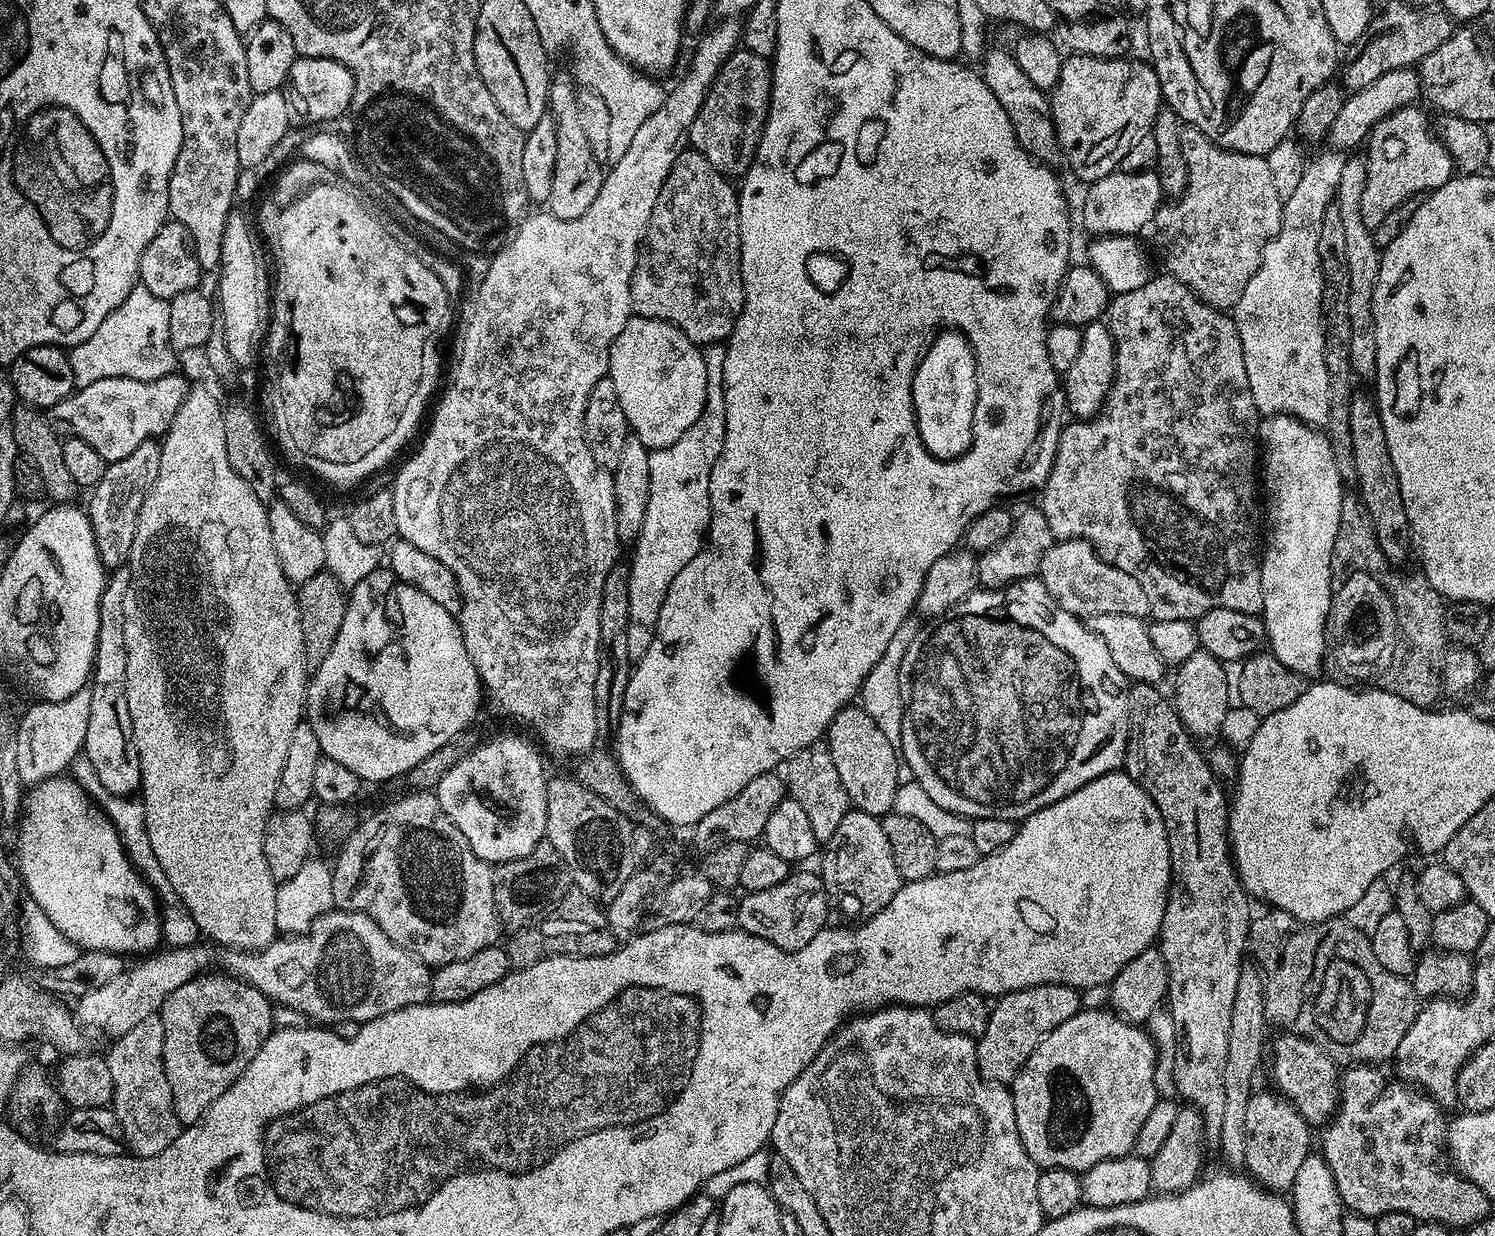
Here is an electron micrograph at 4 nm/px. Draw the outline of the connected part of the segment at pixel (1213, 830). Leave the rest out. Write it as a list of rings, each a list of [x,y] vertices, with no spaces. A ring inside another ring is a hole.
[[[1133,683],[1128,690],[1128,701],[1130,710],[1128,711],[1128,745],[1124,755],[1123,767],[1128,776],[1134,782],[1146,790],[1146,794],[1158,806],[1162,814],[1164,829],[1168,835],[1168,845],[1170,846],[1170,858],[1172,859],[1172,884],[1168,887],[1168,901],[1166,902],[1166,914],[1162,914],[1162,926],[1158,937],[1158,947],[1162,958],[1166,958],[1166,970],[1168,971],[1168,994],[1166,997],[1166,1011],[1174,1018],[1174,1030],[1176,1031],[1176,1053],[1174,1054],[1174,1086],[1176,1096],[1190,1108],[1196,1108],[1200,1112],[1200,1117],[1204,1119],[1204,1139],[1209,1145],[1216,1146],[1220,1143],[1222,1134],[1222,1113],[1226,1111],[1226,1054],[1230,1050],[1230,1018],[1234,1010],[1234,994],[1238,994],[1238,978],[1240,972],[1246,967],[1244,952],[1248,948],[1248,925],[1254,919],[1254,911],[1248,903],[1250,897],[1244,891],[1240,876],[1236,872],[1236,862],[1232,858],[1232,845],[1228,838],[1228,810],[1230,807],[1229,797],[1224,796],[1225,785],[1217,780],[1209,766],[1205,753],[1199,752],[1197,741],[1189,736],[1184,728],[1183,722],[1178,718],[1176,705],[1171,699],[1168,700],[1160,693],[1161,689],[1155,684]]]

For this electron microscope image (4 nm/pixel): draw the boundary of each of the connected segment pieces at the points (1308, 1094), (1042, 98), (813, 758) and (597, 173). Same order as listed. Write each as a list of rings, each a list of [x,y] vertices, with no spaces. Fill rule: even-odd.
[[[1285,1031],[1276,1035],[1280,1036],[1274,1037],[1273,1040],[1271,1037],[1270,1040],[1272,1080],[1277,1084],[1275,1087],[1293,1104],[1298,1114],[1302,1114],[1302,1118],[1308,1125],[1323,1125],[1336,1110],[1340,1095],[1341,1069],[1330,1053],[1323,1052],[1307,1036],[1295,1036],[1293,1032]]]
[[[996,48],[983,57],[982,75],[986,86],[990,86],[990,94],[998,98],[1002,110],[1006,110],[1006,118],[1014,126],[1014,134],[1024,150],[1030,153],[1035,160],[1049,166],[1061,163],[1062,153],[1060,143],[1056,137],[1056,127],[1052,121],[1052,106],[1045,89],[1036,88],[1030,78],[1026,78],[1022,66],[1018,66],[1015,55],[1011,51],[1003,52]]]
[[[817,742],[798,750],[798,754],[781,762],[778,775],[782,778],[787,795],[794,802],[798,802],[798,806],[802,806],[802,811],[814,830],[814,838],[818,842],[827,842],[834,838],[834,830],[838,830],[842,818],[846,818],[850,811],[850,801],[846,786],[842,786],[842,778],[838,778],[834,758],[830,758],[827,743]]]
[[[567,71],[558,74],[556,72],[551,77],[547,111],[558,130],[558,158],[554,161],[554,186],[550,186],[550,198],[546,202],[546,208],[559,220],[582,218],[582,214],[590,210],[594,198],[598,198],[598,190],[602,190],[606,175],[602,162],[596,157],[594,150],[590,150],[590,141],[582,131],[578,119],[577,91],[578,85]]]

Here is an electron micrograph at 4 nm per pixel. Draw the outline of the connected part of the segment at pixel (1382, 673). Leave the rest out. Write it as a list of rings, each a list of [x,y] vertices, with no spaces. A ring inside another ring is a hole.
[[[1345,495],[1342,502],[1342,514],[1338,522],[1338,534],[1334,542],[1334,550],[1332,551],[1332,566],[1337,573],[1344,572],[1344,581],[1339,581],[1338,587],[1332,593],[1332,609],[1328,611],[1328,626],[1326,629],[1326,647],[1324,650],[1324,667],[1325,673],[1329,672],[1333,681],[1349,686],[1371,686],[1380,688],[1383,692],[1394,694],[1399,700],[1410,702],[1419,708],[1431,709],[1436,699],[1441,699],[1444,683],[1442,682],[1442,662],[1444,661],[1444,653],[1450,647],[1450,641],[1446,634],[1446,622],[1444,621],[1444,609],[1446,601],[1444,597],[1438,594],[1438,590],[1434,590],[1434,586],[1430,586],[1430,582],[1425,580],[1423,575],[1403,576],[1400,570],[1393,570],[1387,558],[1382,554],[1382,550],[1376,541],[1374,534],[1374,526],[1370,514],[1366,514],[1366,506],[1360,501],[1359,495]]]

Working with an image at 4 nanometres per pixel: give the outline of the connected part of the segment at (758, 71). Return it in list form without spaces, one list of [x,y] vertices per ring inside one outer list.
[[[737,50],[714,78],[694,126],[690,144],[720,172],[729,178],[743,177],[752,165],[760,133],[772,101],[772,66],[765,57],[747,50]]]

